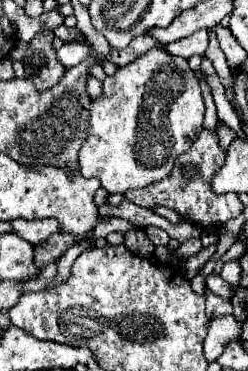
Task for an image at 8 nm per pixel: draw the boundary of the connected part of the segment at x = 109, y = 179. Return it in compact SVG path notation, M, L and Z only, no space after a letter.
M165 48L149 50L131 64L117 68L113 76L103 80L103 94L89 104L89 136L79 150L83 178L97 178L109 194L125 194L127 190L147 186L167 178L177 156L187 152L201 134L205 104L199 82L187 60L169 56Z

